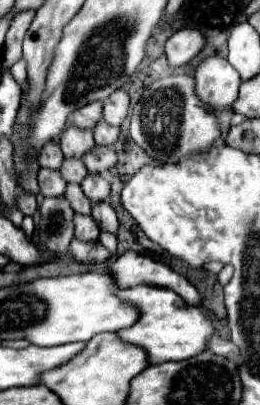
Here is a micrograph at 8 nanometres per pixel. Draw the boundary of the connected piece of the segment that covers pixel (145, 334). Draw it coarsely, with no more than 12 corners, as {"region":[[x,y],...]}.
{"region":[[118,290],[140,308],[120,330],[150,364],[182,362],[206,350],[212,316],[172,290]]}

